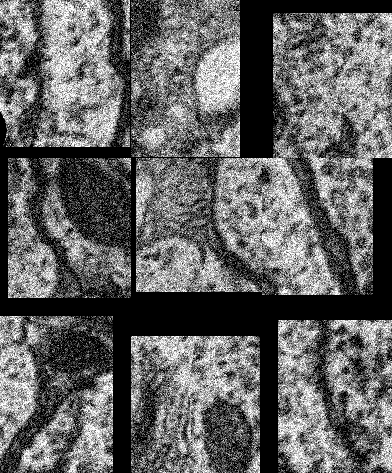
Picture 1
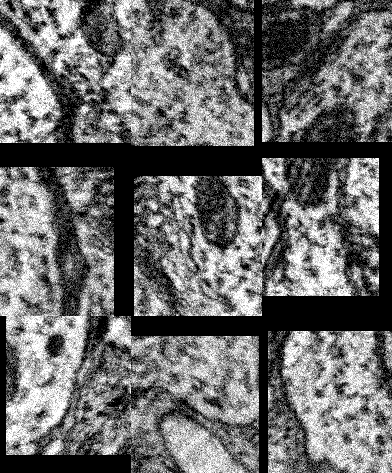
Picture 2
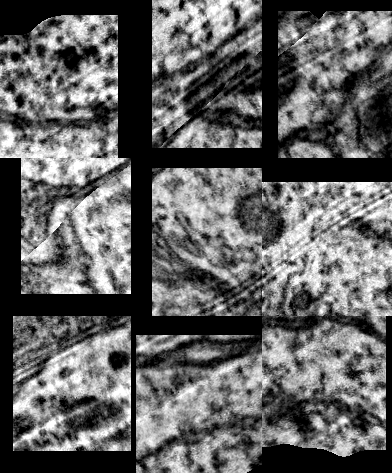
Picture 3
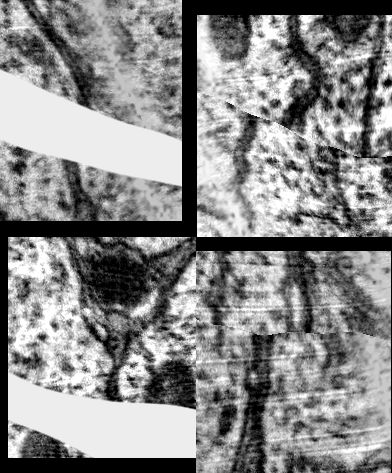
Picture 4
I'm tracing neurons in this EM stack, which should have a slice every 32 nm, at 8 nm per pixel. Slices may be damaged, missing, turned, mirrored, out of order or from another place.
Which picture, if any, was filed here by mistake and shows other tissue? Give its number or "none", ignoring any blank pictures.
none

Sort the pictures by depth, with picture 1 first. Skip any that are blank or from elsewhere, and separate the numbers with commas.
1, 2, 3, 4

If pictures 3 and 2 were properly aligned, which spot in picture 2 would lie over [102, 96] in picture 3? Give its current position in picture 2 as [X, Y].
[365, 252]

